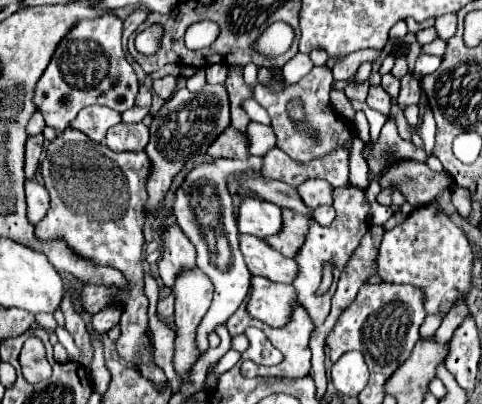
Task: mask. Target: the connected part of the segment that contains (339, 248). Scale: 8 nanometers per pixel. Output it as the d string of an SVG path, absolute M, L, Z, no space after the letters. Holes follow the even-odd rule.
M348 184L348 186L337 187L333 189L333 203L337 203L337 214L334 222L330 226L320 226L316 220L310 220L310 228L306 234L304 244L300 246L300 250L296 252L296 264L298 264L298 276L292 282L296 294L298 294L298 302L306 308L312 324L320 326L328 312L330 312L330 300L336 291L337 282L342 274L342 270L346 268L346 264L350 262L354 250L360 246L362 236L368 232L368 202L364 198L364 192L358 190L356 186ZM324 260L332 260L333 264L333 282L328 294L316 298L316 288L322 281L322 262Z

